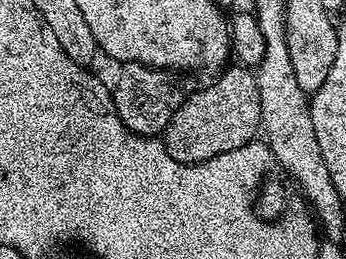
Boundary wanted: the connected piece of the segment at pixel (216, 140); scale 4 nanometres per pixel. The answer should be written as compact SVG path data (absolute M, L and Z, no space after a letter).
M237 64L225 67L220 77L210 86L206 86L194 93L192 91L185 97L179 108L173 112L171 120L162 133L165 151L177 163L202 163L223 152L235 151L244 144L253 141L261 129L262 113L260 112L259 88L256 87L255 73L245 66Z

